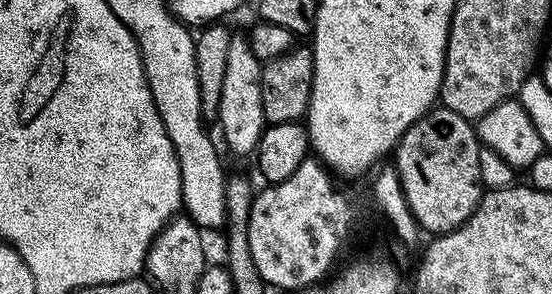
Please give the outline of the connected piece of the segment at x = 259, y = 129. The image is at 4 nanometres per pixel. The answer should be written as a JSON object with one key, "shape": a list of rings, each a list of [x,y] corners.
{"shape":[[[234,34],[231,49],[227,53],[227,74],[223,77],[223,97],[216,122],[221,123],[221,135],[226,145],[237,155],[252,156],[267,126],[263,113],[262,66],[255,53],[251,53],[248,38],[244,34]]]}

